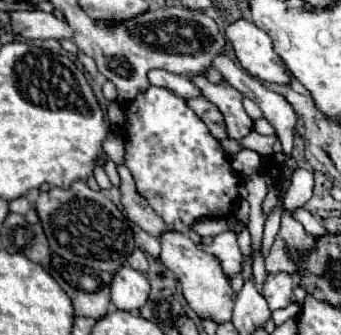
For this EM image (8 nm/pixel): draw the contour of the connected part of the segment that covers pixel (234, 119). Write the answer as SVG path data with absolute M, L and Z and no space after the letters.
M190 75L188 77L200 91L202 95L214 103L220 113L224 115L226 123L226 133L230 139L244 139L252 131L252 119L246 115L242 107L242 95L228 83L210 83L204 75Z

